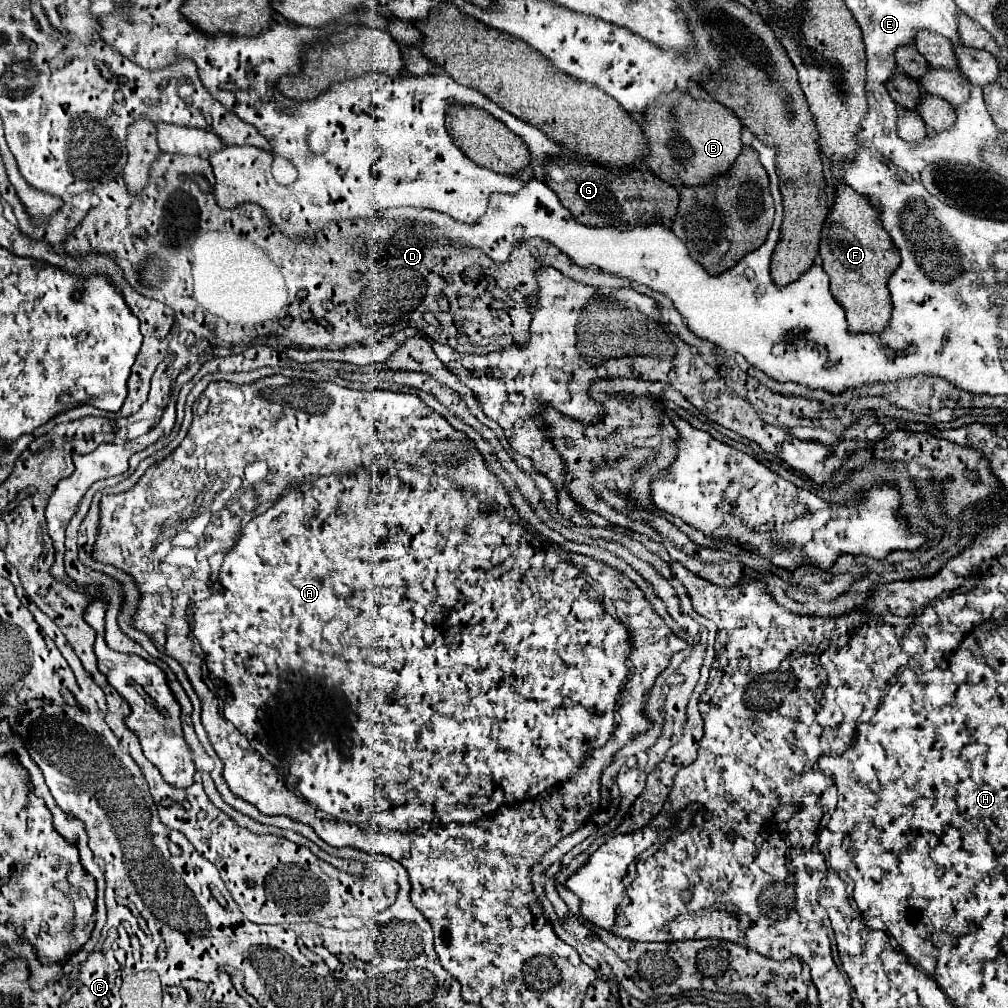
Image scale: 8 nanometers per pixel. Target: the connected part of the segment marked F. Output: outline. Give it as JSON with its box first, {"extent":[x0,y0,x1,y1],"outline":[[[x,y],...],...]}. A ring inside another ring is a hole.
{"extent":[819,184,901,332],"outline":[[[839,184],[835,192],[835,202],[821,228],[819,254],[823,258],[823,270],[831,278],[831,292],[847,312],[849,330],[881,332],[889,324],[891,314],[887,280],[897,270],[901,256],[883,228],[877,208],[849,184]]]}

